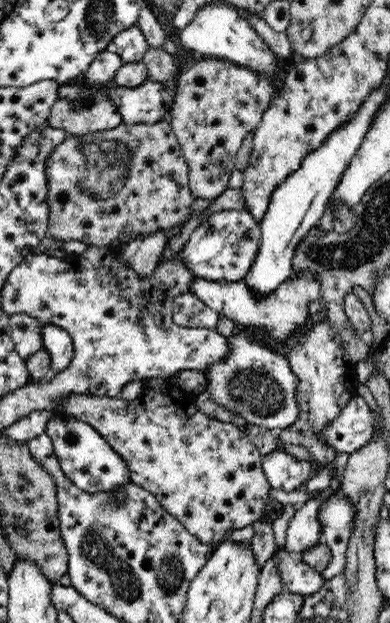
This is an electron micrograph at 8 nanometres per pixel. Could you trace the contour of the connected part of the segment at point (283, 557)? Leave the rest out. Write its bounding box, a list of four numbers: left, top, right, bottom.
[278,550,326,596]

